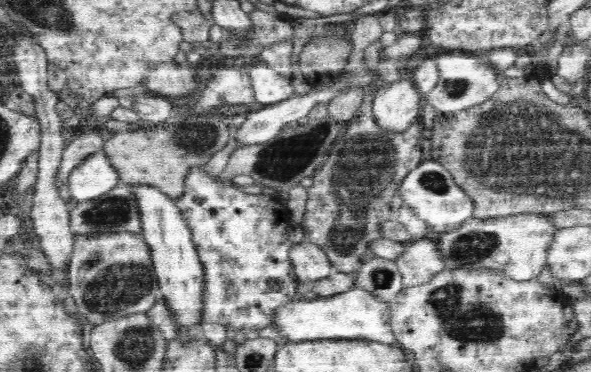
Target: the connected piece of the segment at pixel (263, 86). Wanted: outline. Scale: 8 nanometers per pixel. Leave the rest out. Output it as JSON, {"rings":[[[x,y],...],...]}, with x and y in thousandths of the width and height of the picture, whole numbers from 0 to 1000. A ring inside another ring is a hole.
{"rings":[[[440,169],[418,191],[431,250],[431,266],[443,282],[470,277],[499,255],[492,210],[467,196],[455,175]]]}

